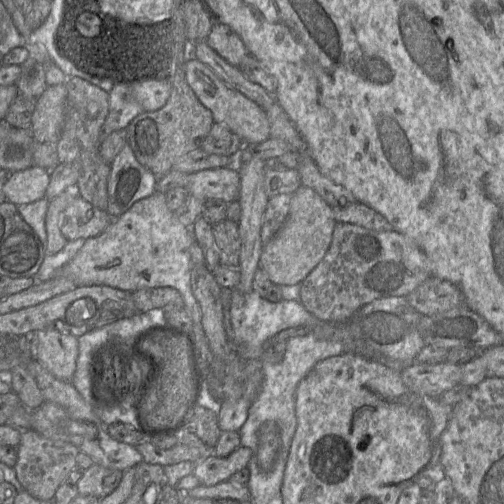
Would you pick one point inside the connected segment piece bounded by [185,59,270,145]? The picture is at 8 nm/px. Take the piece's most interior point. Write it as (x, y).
(246, 119)

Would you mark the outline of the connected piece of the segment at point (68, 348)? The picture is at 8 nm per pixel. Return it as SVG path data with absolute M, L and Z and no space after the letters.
M55 326L32 335L34 358L56 378L71 382L79 351L78 337Z

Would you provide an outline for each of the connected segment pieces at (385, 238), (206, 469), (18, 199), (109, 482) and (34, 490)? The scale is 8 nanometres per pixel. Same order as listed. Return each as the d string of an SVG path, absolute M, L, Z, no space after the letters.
M336 222L327 252L301 282L300 302L321 321L342 323L372 300L388 296L406 297L430 275L425 253L401 233L393 229L375 231Z
M240 446L226 457L210 456L195 463L193 475L201 485L214 486L229 480L236 472L248 466L251 450Z
M38 166L9 173L3 192L6 200L15 205L28 204L45 197L50 170Z
M94 463L87 468L77 483L78 495L104 498L119 485L123 471L114 470Z
M22 430L16 447L17 461L13 466L22 488L39 500L53 501L57 488L65 483L68 474L77 466L76 457L80 450L71 442L49 439L38 432Z

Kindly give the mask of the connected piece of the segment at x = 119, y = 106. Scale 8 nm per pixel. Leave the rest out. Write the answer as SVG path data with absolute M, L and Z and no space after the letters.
M116 83L109 92L109 111L101 128L101 141L114 131L126 129L143 111L132 95L131 83Z

